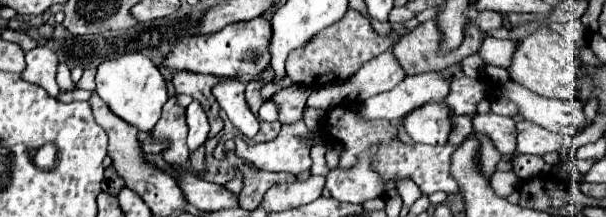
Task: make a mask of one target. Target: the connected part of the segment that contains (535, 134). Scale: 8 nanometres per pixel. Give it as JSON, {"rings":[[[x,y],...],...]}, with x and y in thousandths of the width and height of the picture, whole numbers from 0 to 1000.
{"rings":[[[856,558],[853,567],[853,705],[899,714],[906,696],[919,696],[926,677],[929,622],[909,613],[886,567]]]}

